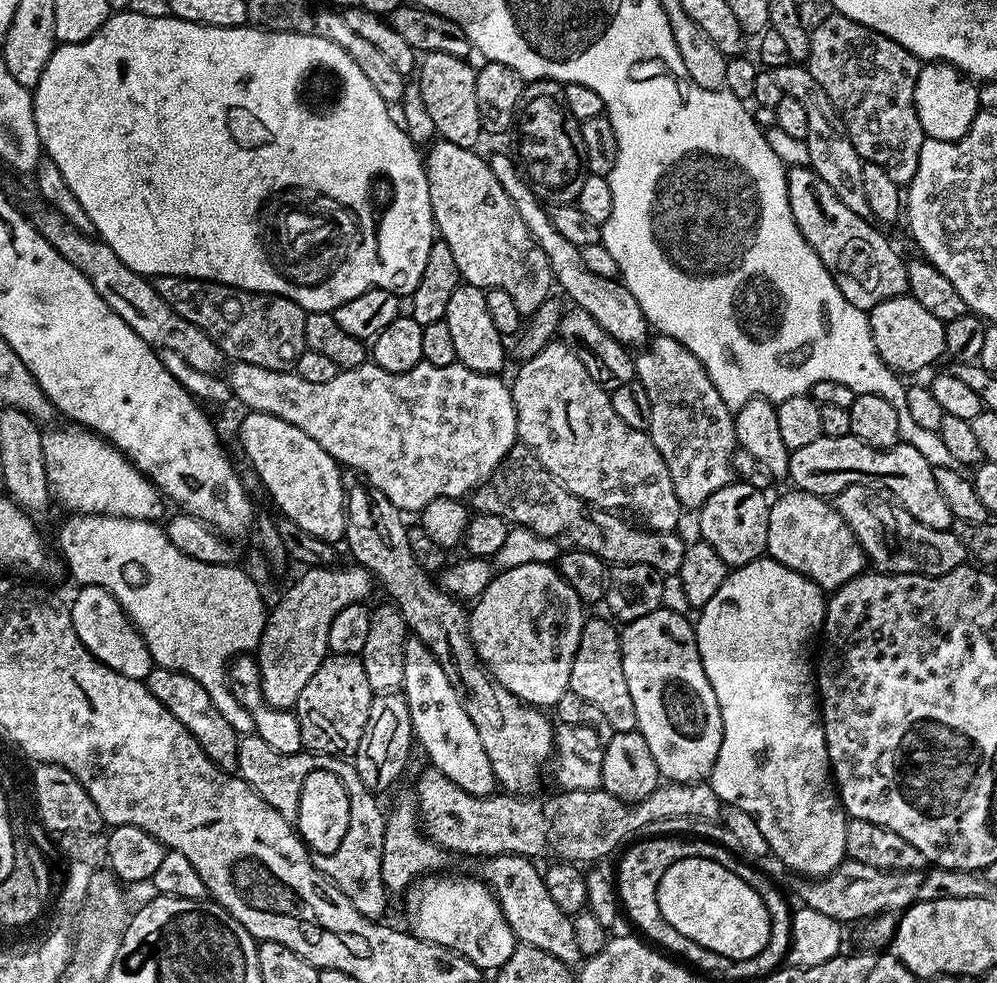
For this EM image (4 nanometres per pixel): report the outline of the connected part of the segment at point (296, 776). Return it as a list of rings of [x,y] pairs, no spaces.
[[[244,734],[238,740],[236,767],[240,779],[246,781],[267,804],[277,808],[287,820],[291,821],[295,821],[298,816],[298,786],[303,785],[304,776],[310,774],[316,768],[330,770],[334,774],[338,774],[338,778],[342,782],[342,786],[346,786],[346,794],[350,798],[350,826],[346,826],[346,834],[342,837],[342,846],[338,846],[338,850],[334,850],[334,854],[316,856],[314,863],[316,869],[333,886],[338,890],[342,890],[342,894],[346,894],[346,898],[350,898],[350,906],[354,906],[354,910],[358,910],[358,914],[362,914],[367,920],[379,921],[383,917],[380,915],[387,910],[388,899],[390,899],[390,893],[382,882],[382,846],[386,838],[386,812],[385,809],[380,809],[380,804],[376,801],[379,799],[368,789],[366,782],[362,782],[362,778],[358,778],[355,763],[348,758],[318,756],[307,750],[301,750],[287,756],[271,749],[258,735]]]

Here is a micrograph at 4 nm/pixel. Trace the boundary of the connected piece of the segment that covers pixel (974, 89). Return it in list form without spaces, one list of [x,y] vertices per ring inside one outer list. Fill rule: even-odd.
[[[928,62],[921,67],[915,83],[914,102],[925,137],[938,141],[964,137],[981,107],[979,87],[952,65],[939,62]]]

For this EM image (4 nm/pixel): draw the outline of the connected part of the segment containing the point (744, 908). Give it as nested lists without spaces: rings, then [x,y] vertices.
[[[686,858],[674,862],[658,882],[658,910],[678,934],[694,941],[701,950],[747,962],[765,946],[771,932],[771,916],[762,898],[735,872],[717,861]]]

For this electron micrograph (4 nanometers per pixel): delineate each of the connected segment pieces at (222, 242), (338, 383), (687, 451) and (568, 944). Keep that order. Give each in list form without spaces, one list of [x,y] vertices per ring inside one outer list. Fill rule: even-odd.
[[[113,11],[98,34],[86,42],[60,44],[54,50],[50,62],[46,62],[46,70],[32,92],[40,147],[47,159],[53,160],[58,170],[62,170],[62,178],[66,178],[70,190],[74,190],[74,198],[78,198],[78,202],[82,202],[82,210],[90,214],[99,239],[109,244],[114,254],[118,254],[126,266],[130,266],[130,270],[140,272],[143,276],[187,276],[190,280],[216,280],[220,284],[229,284],[231,288],[245,288],[247,292],[273,292],[276,296],[290,298],[307,313],[331,312],[333,308],[342,306],[342,302],[350,302],[350,298],[358,298],[358,294],[371,288],[390,290],[397,294],[411,293],[414,286],[418,286],[418,278],[422,278],[426,254],[430,254],[434,239],[428,169],[422,159],[421,149],[410,139],[397,117],[388,113],[391,112],[389,104],[384,101],[382,94],[378,94],[378,90],[374,90],[366,74],[362,74],[358,62],[354,62],[354,58],[350,58],[342,46],[312,32],[267,32],[255,26],[215,28],[209,24],[179,20],[171,14],[147,16],[144,12],[136,11]],[[379,176],[388,183],[392,201],[385,206],[384,213],[376,217],[372,209],[372,183]],[[284,184],[296,184],[298,191],[307,198],[282,202],[282,210],[300,212],[264,212],[264,188],[280,188]],[[335,212],[336,228],[328,229],[326,236],[336,242],[320,256],[311,234],[297,234],[294,224],[316,224]]]
[[[236,362],[231,367],[232,370],[230,374],[227,373],[226,379],[231,386],[232,395],[236,402],[239,401],[244,404],[245,409],[249,411],[265,412],[274,418],[282,418],[282,422],[290,422],[290,426],[298,426],[298,430],[302,430],[302,434],[310,434],[310,438],[314,438],[314,442],[318,442],[318,446],[322,446],[322,450],[326,450],[326,454],[333,456],[337,464],[345,469],[360,473],[378,490],[382,490],[382,494],[386,494],[386,498],[390,498],[393,506],[399,508],[404,514],[409,514],[408,512],[419,513],[427,504],[434,502],[434,498],[439,496],[449,496],[455,500],[467,497],[481,484],[491,480],[497,466],[508,457],[508,451],[517,447],[518,444],[516,411],[512,401],[511,387],[505,381],[503,384],[499,375],[475,372],[459,362],[450,366],[430,366],[422,362],[402,374],[387,372],[376,364],[365,362],[357,368],[342,370],[334,378],[330,378],[330,382],[306,382],[306,378],[296,375],[295,371],[275,372],[274,370],[266,370],[262,366],[254,366],[253,363]]]
[[[653,335],[634,359],[636,379],[646,386],[652,407],[648,436],[662,454],[666,470],[670,470],[670,482],[674,482],[681,509],[698,510],[714,490],[733,483],[732,456],[738,447],[733,409],[722,402],[722,394],[710,382],[700,359],[674,338]]]
[[[494,856],[483,861],[483,879],[489,888],[496,893],[496,900],[504,912],[510,930],[521,944],[538,946],[546,950],[546,954],[554,954],[562,963],[576,966],[582,957],[578,950],[578,941],[574,938],[572,917],[558,910],[554,898],[550,898],[550,890],[546,890],[546,882],[541,869],[535,868],[533,861],[527,856]]]

